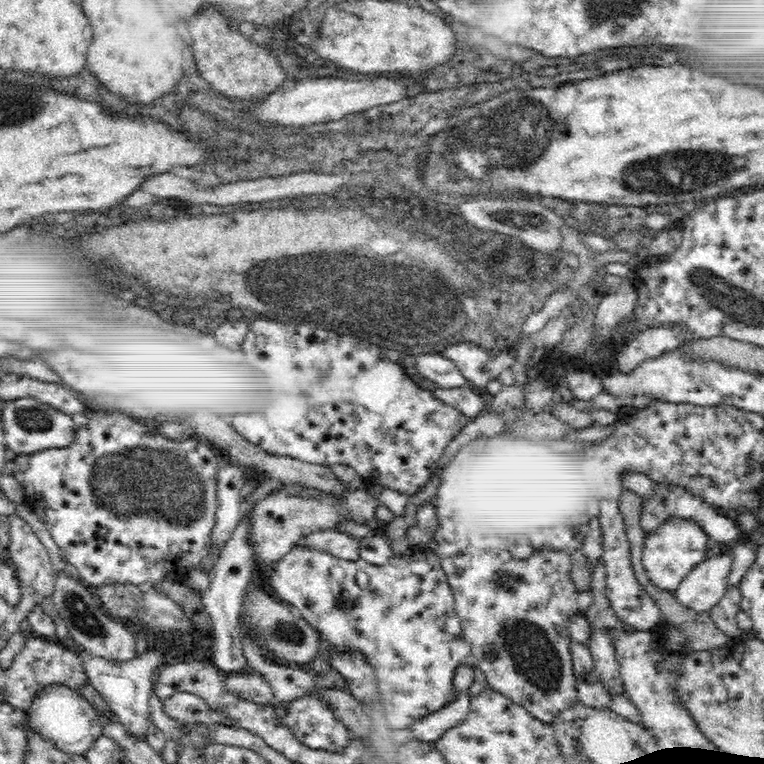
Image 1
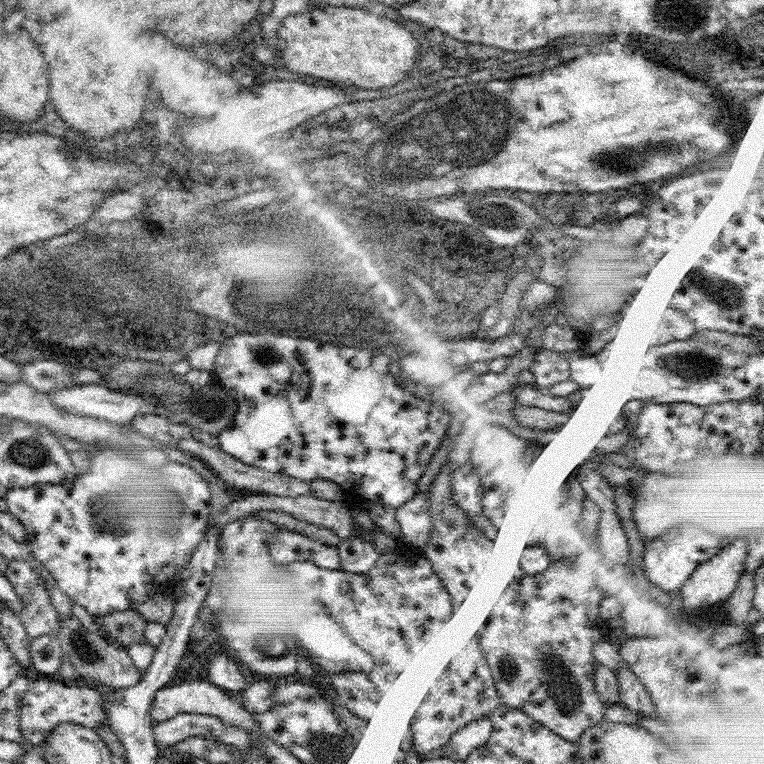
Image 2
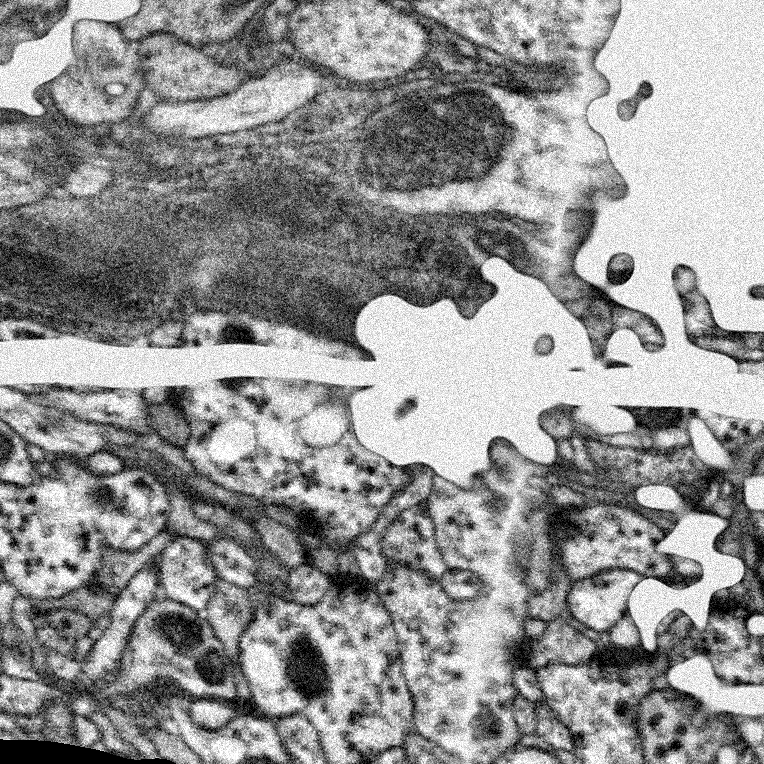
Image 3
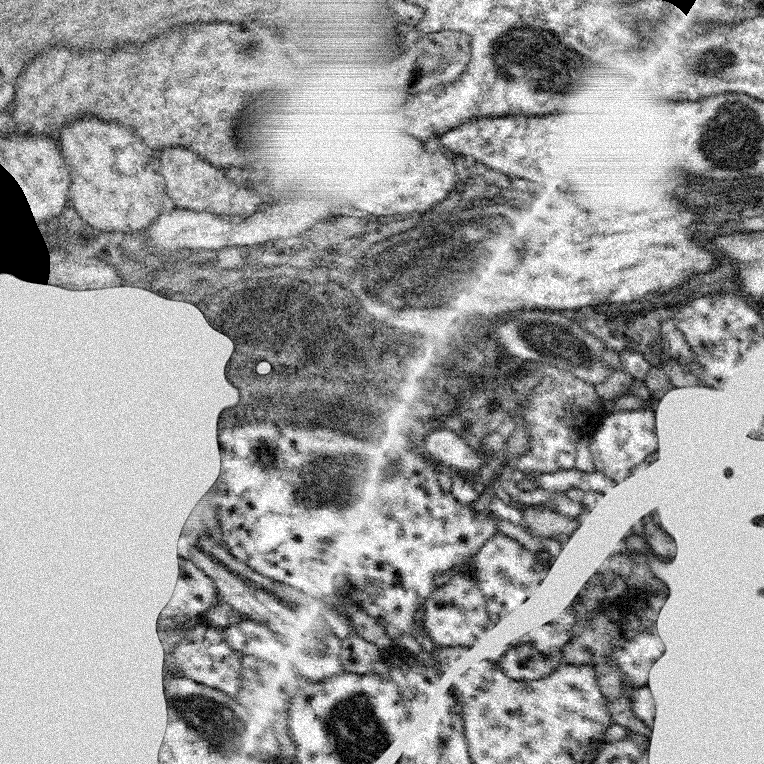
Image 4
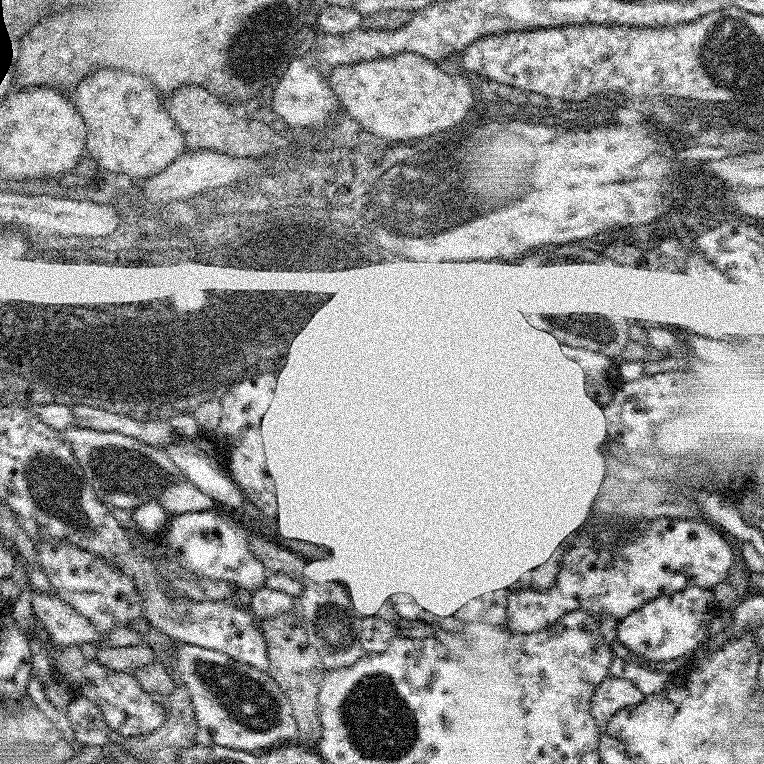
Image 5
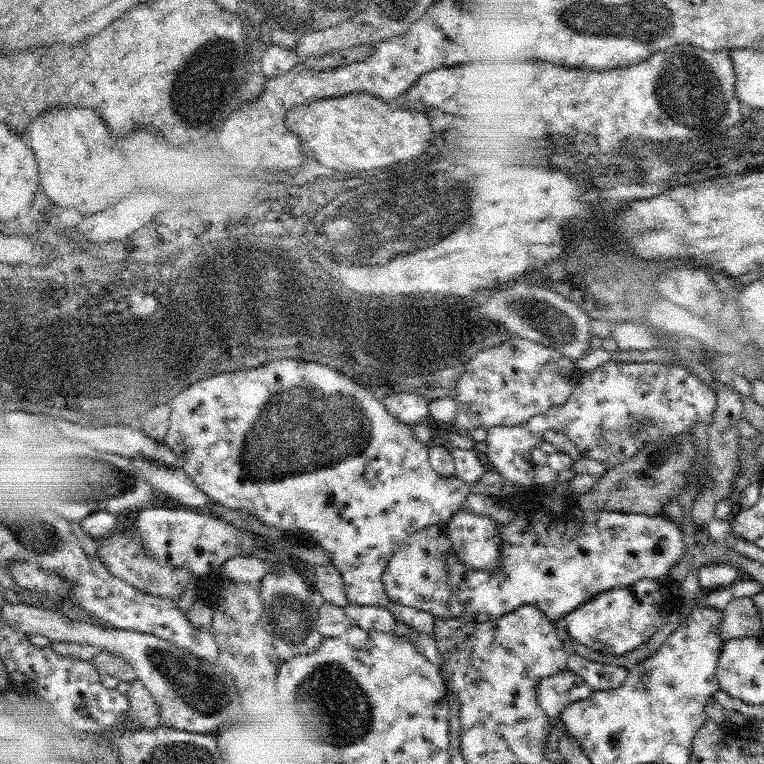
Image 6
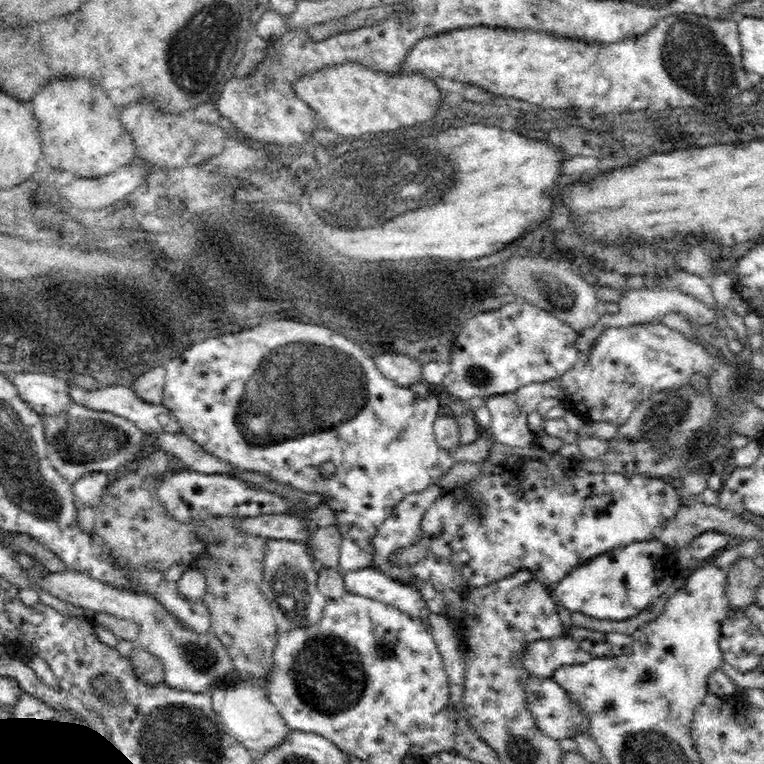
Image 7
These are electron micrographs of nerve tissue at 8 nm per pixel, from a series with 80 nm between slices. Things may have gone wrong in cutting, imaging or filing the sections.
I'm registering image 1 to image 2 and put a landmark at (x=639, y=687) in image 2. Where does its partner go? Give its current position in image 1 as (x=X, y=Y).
(x=618, y=676)

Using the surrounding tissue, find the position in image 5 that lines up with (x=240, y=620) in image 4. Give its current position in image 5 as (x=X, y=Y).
(x=269, y=586)

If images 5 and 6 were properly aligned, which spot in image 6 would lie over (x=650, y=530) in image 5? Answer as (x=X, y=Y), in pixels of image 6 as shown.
(x=603, y=526)

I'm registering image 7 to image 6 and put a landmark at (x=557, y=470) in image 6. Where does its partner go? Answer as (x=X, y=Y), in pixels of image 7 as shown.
(x=556, y=434)

